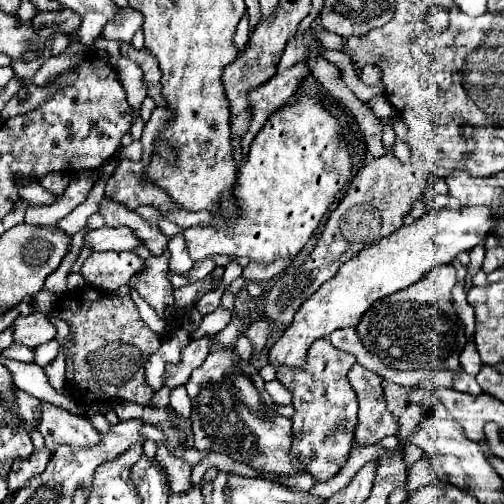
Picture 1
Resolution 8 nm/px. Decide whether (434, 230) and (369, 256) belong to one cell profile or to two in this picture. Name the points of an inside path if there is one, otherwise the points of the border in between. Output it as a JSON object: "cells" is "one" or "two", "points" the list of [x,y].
{"cells":"one","points":[[422,235]]}

